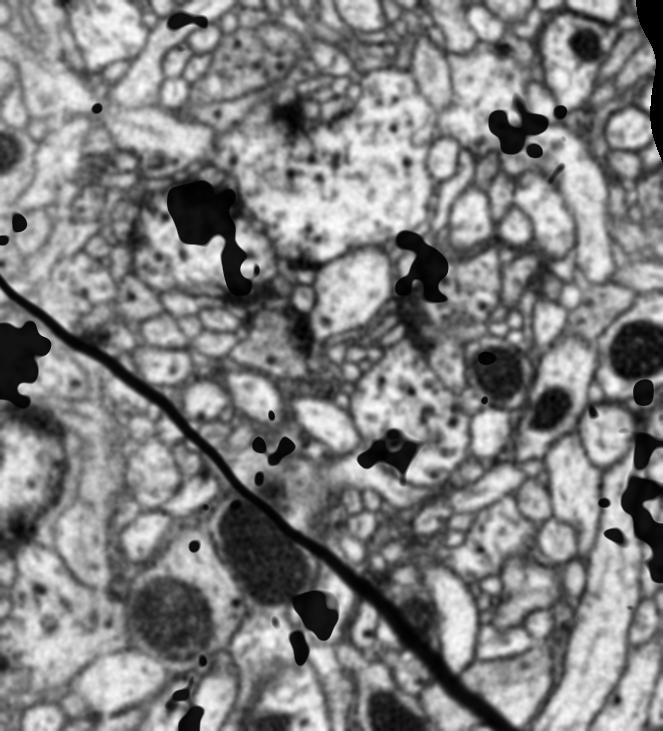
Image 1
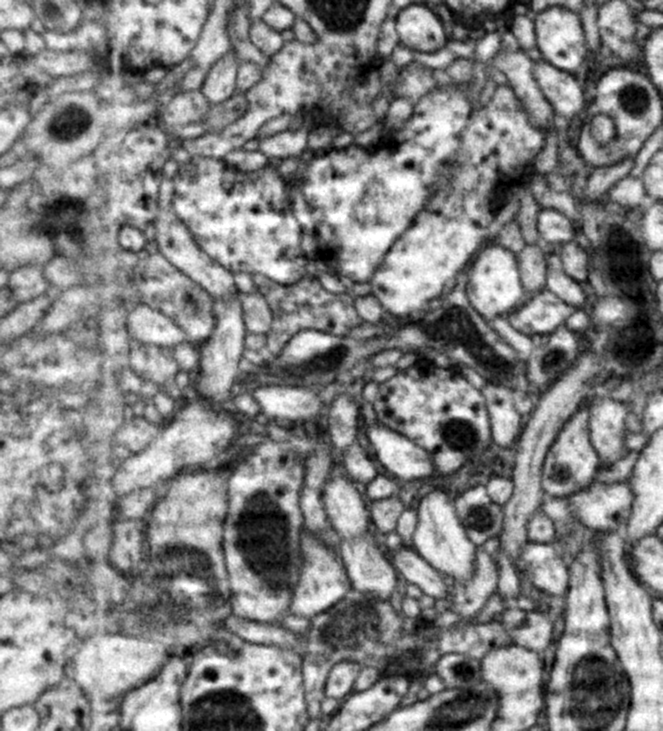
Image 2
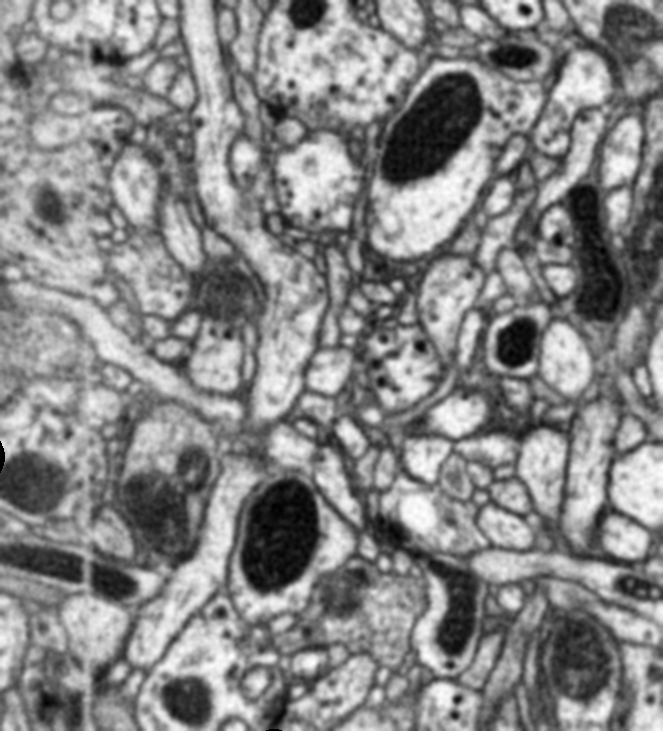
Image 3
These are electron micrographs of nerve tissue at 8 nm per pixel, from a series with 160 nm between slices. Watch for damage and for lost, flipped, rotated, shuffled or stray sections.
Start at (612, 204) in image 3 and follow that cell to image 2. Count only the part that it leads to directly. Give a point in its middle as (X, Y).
(662, 221)

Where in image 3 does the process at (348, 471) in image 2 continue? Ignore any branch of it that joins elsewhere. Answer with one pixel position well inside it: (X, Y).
(320, 409)

